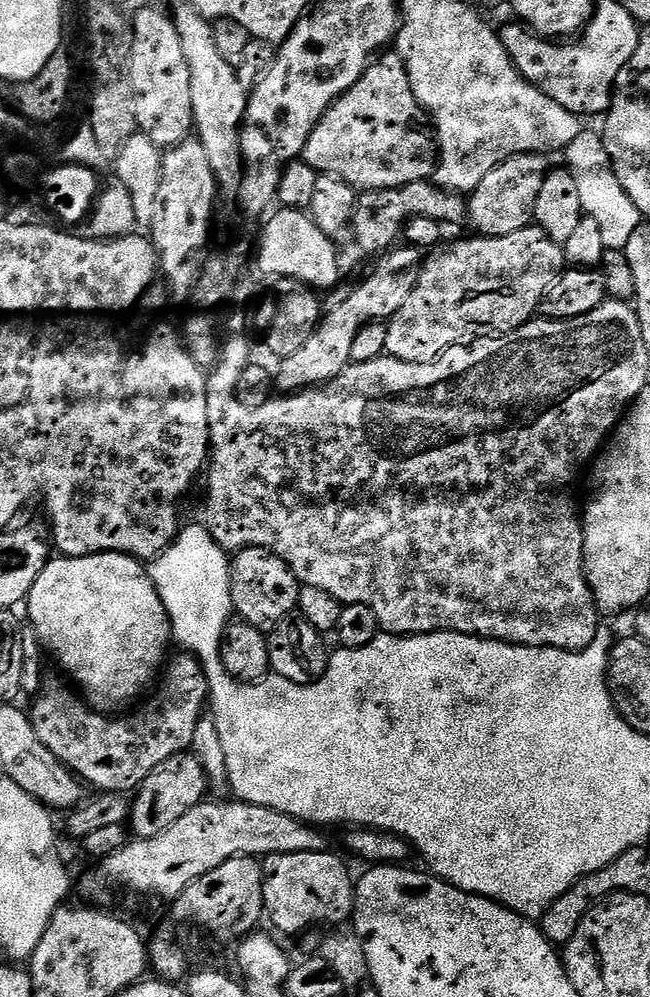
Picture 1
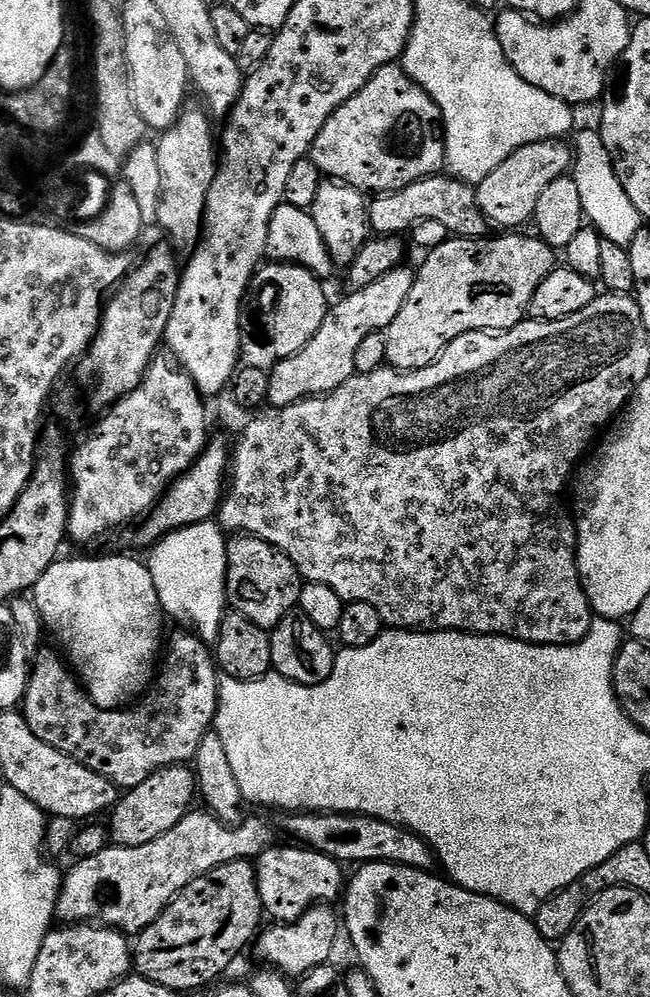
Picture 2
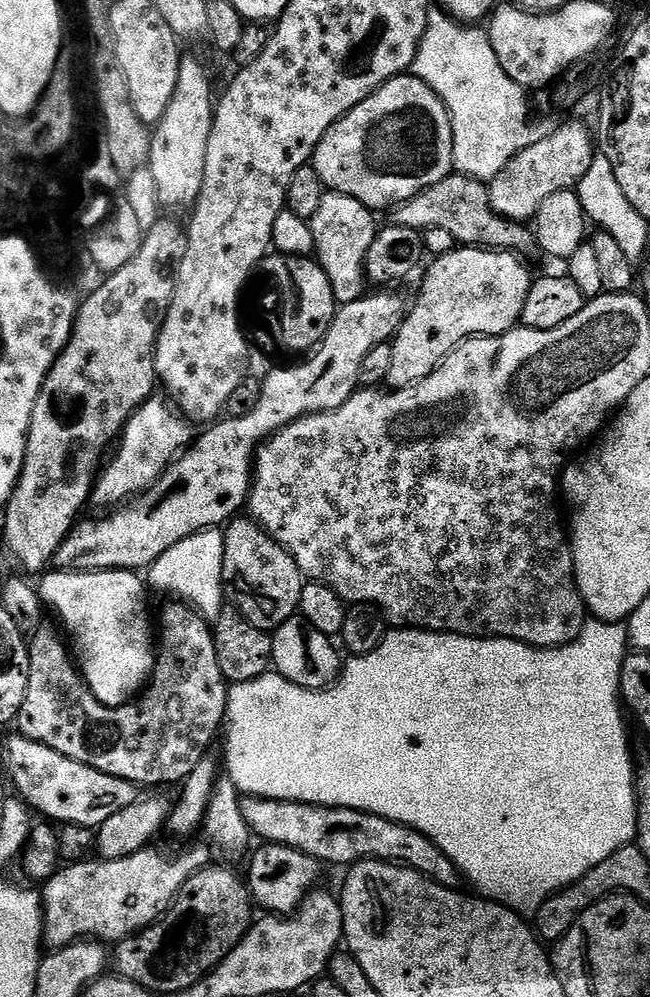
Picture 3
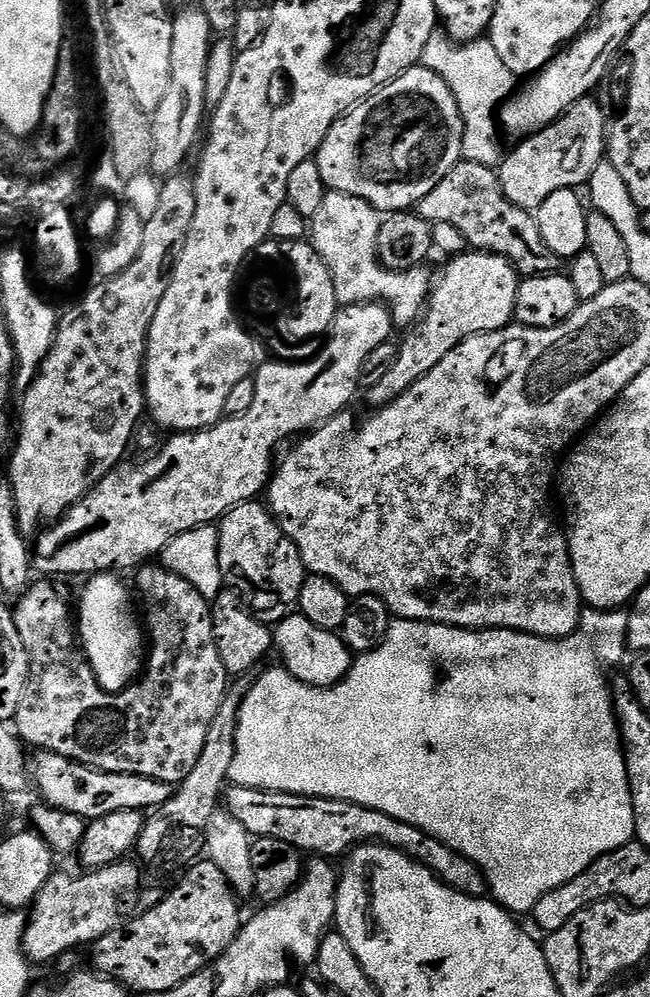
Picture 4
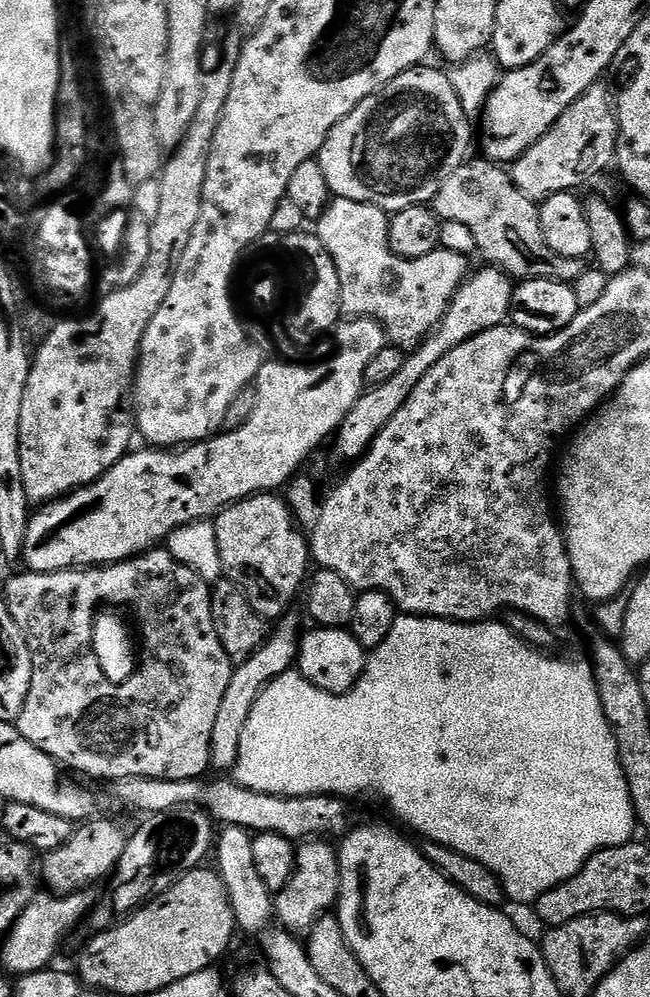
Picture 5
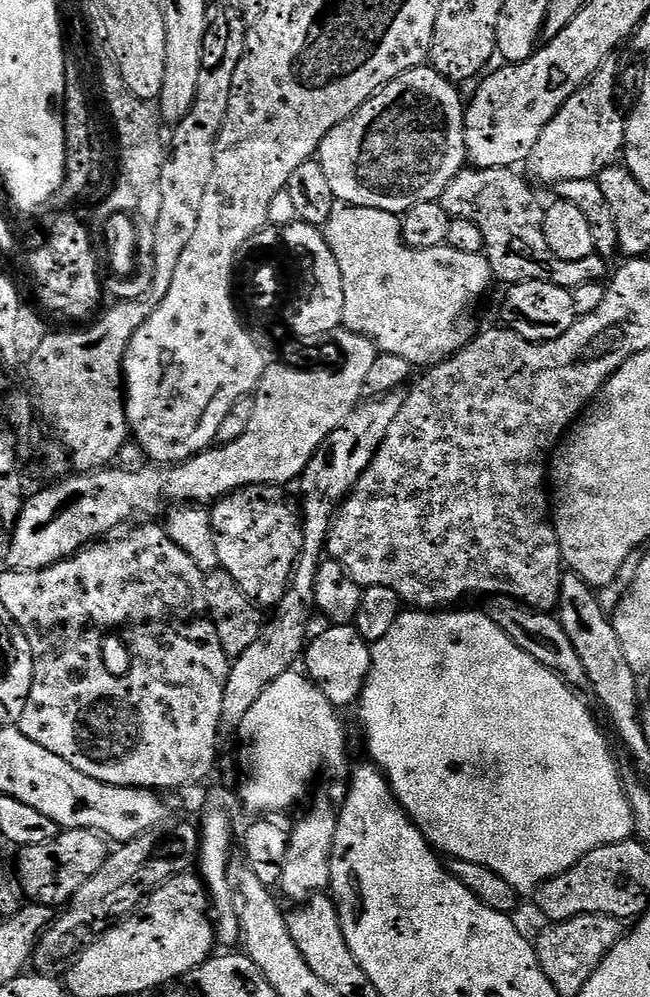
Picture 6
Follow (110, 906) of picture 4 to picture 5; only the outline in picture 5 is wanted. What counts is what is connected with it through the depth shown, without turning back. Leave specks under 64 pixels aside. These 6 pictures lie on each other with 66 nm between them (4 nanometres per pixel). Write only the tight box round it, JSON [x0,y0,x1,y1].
[3,890,93,978]

